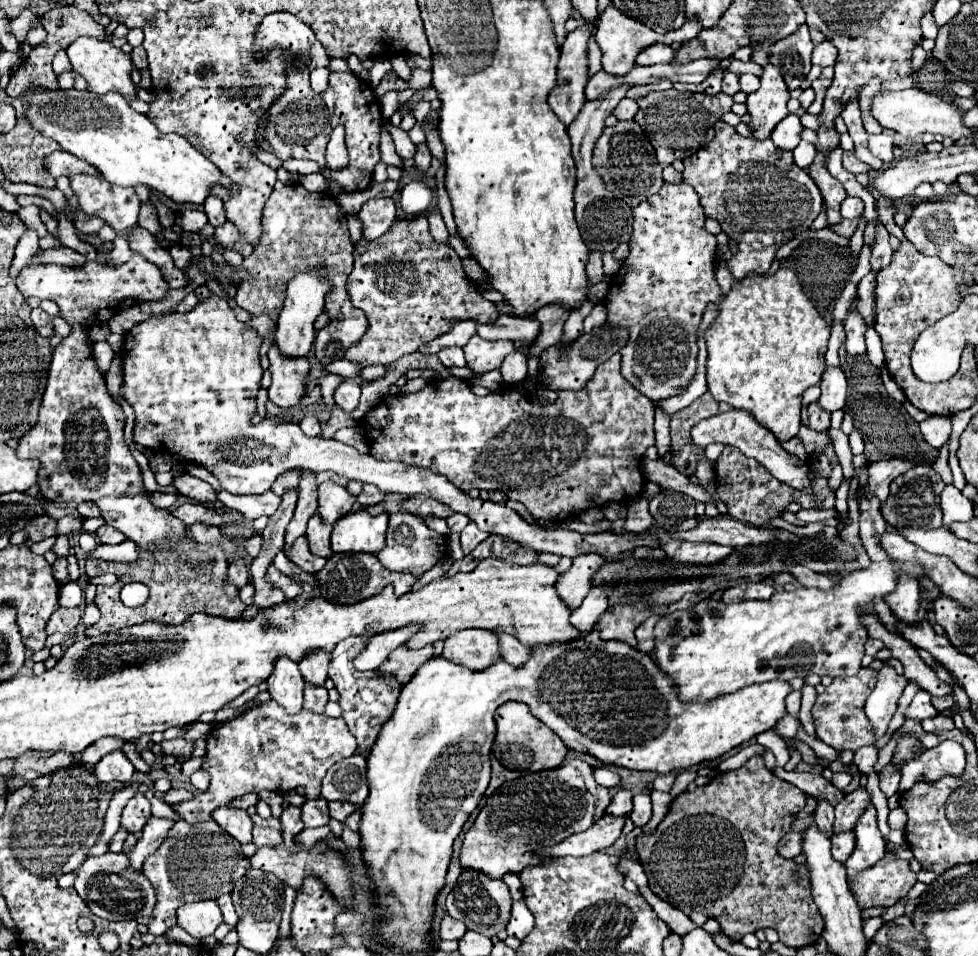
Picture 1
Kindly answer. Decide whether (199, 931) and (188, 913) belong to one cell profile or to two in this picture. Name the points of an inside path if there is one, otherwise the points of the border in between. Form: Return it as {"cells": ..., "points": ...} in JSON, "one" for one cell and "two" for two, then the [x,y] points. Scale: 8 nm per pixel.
{"cells":"one","points":[[197,922]]}

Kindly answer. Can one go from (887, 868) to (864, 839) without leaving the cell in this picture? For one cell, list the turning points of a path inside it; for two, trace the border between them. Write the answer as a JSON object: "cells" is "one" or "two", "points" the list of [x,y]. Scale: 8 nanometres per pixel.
{"cells":"two","points":[[849,881],[853,881],[854,877],[860,876],[860,873],[874,866],[888,852]]}

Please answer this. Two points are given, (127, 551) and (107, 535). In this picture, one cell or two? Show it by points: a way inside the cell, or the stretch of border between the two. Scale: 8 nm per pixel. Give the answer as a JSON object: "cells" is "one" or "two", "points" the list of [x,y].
{"cells":"two","points":[[100,544],[117,545],[121,544],[121,542],[124,542],[126,539]]}

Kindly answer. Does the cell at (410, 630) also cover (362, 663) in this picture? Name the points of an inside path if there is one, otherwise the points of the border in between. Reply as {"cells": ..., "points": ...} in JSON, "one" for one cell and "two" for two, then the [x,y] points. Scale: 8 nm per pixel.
{"cells":"one","points":[[384,643]]}

